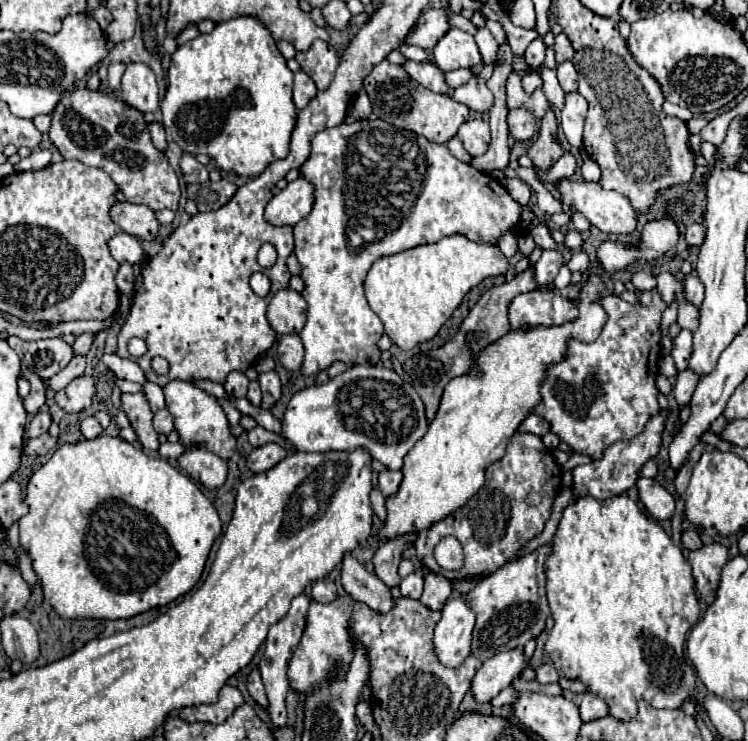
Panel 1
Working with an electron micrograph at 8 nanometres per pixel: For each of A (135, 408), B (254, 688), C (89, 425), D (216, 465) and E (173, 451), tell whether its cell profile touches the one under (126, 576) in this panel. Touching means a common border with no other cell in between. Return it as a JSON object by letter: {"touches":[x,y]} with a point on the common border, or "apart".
{"A":{"touches":[144,449]},"B":"apart","C":{"touches":[93,438]},"D":{"touches":[188,476]},"E":{"touches":[163,457]}}

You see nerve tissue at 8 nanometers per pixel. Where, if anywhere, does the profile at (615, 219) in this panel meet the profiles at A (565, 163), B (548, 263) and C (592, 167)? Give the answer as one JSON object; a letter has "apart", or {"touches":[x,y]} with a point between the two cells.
{"A":{"touches":[560,179]},"B":"apart","C":{"touches":[590,181]}}

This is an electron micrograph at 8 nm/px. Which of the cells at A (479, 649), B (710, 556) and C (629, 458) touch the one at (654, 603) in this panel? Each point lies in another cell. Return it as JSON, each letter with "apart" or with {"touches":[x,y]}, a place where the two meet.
{"A":{"touches":[544,581]},"B":{"touches":[694,580]},"C":{"touches":[607,498]}}

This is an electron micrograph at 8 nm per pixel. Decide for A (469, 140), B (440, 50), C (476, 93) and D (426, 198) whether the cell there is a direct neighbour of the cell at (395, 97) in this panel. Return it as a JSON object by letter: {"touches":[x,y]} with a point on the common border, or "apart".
{"A":{"touches":[461,125]},"B":"apart","C":{"touches":[460,102]},"D":{"touches":[411,131]}}

